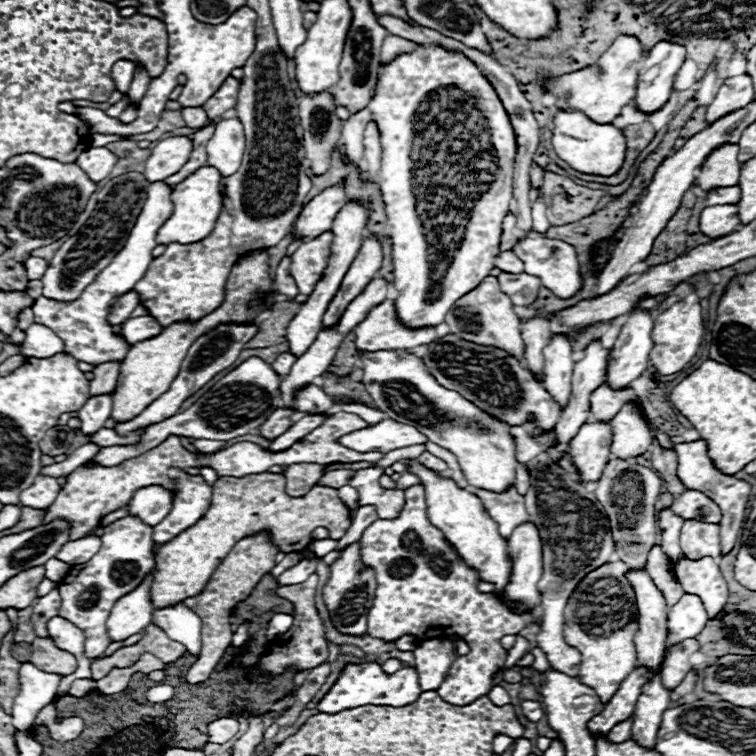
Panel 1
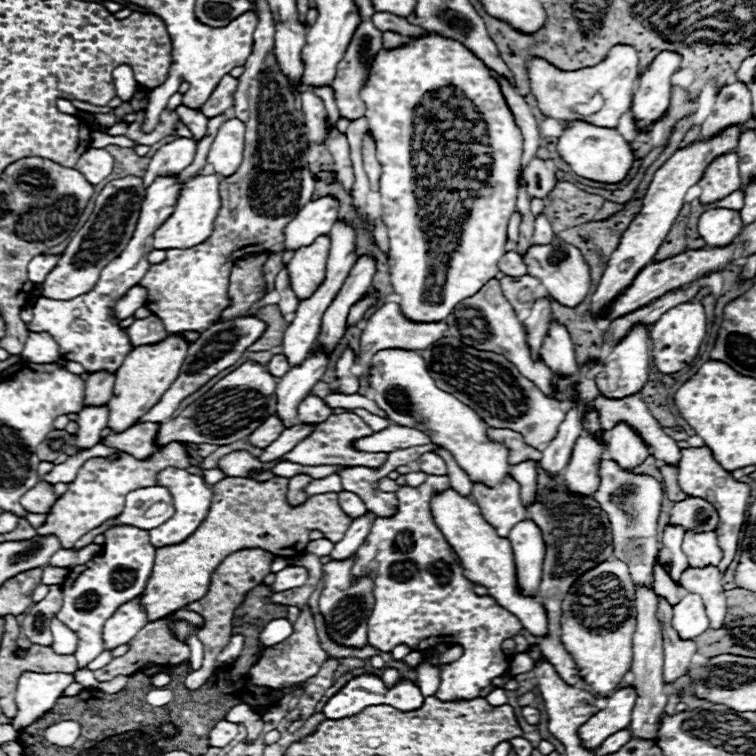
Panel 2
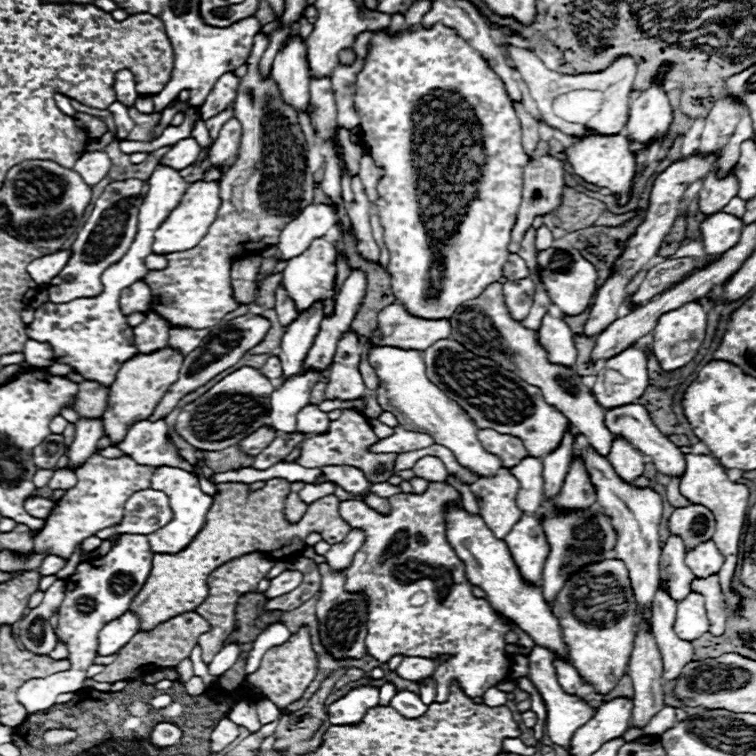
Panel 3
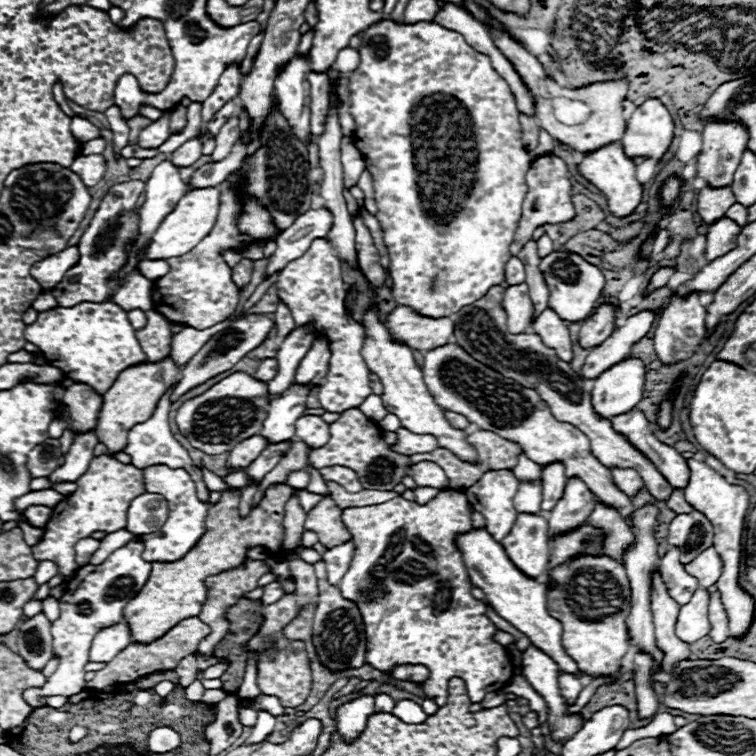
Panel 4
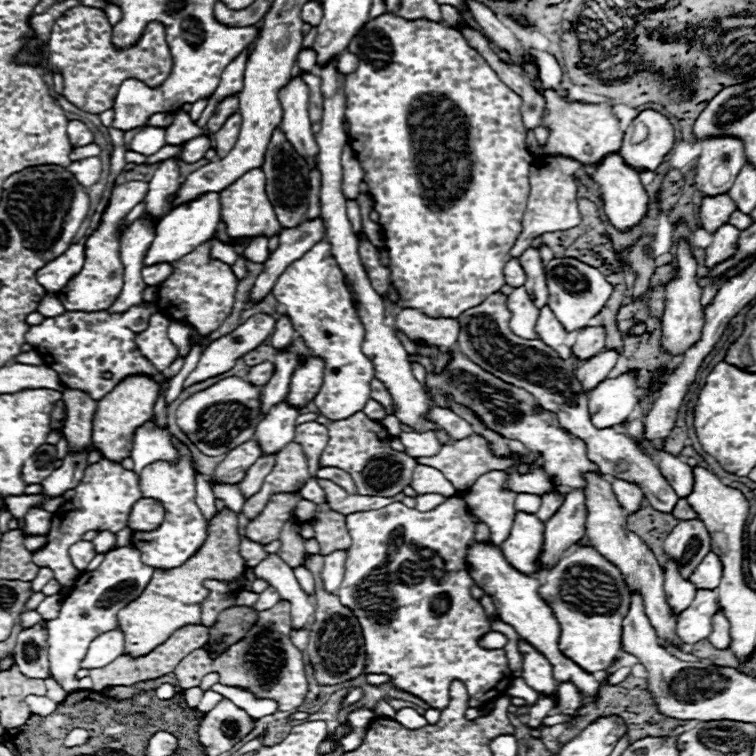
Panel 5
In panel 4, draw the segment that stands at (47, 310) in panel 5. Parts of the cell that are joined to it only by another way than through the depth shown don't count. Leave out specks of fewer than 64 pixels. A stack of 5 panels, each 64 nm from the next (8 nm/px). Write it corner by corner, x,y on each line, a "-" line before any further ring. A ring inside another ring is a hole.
48,290
42,292
42,294
38,296
38,300
32,304
32,308
34,308
36,312
40,312
40,310
48,310
48,308
54,308
54,306
58,306
58,304
56,304
54,296
52,296

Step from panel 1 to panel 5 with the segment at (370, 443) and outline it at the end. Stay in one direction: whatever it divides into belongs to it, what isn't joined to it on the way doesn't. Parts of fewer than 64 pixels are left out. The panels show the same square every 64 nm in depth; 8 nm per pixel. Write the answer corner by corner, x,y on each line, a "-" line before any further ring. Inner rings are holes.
402,432
400,440
404,444
404,452
412,458
418,456
434,456
436,452
440,452
442,444
438,442
434,432

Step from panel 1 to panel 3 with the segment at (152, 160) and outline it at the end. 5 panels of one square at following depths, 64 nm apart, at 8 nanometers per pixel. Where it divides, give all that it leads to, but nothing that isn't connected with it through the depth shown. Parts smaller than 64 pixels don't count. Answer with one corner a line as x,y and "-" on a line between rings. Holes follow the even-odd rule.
184,138
168,148
168,152
160,158
160,164
182,170
194,164
198,154
200,154
200,144
194,138

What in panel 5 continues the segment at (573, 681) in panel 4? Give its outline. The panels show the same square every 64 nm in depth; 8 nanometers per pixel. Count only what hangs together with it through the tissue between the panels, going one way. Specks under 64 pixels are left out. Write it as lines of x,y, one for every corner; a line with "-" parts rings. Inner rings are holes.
560,684
558,686
558,698
560,698
560,704
556,706
556,712
562,712
562,714
572,714
578,706
580,706
580,692
574,684

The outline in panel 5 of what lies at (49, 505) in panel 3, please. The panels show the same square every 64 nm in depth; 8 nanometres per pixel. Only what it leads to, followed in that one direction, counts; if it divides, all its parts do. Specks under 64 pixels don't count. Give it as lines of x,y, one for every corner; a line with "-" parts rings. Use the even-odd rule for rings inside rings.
30,508
26,514
26,532
46,536
50,530
50,522
52,522
52,512
46,512
44,508

